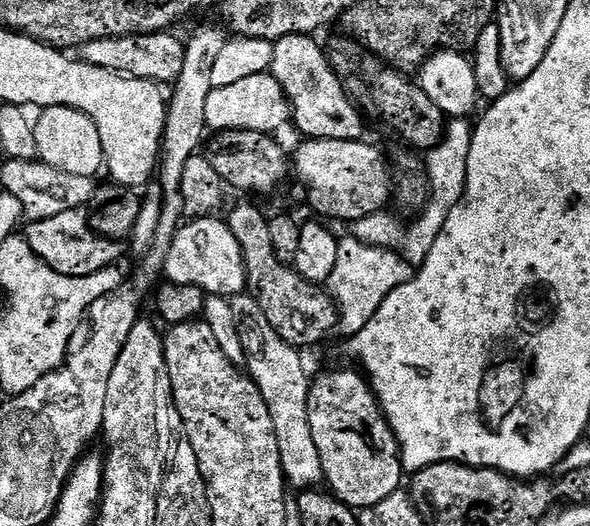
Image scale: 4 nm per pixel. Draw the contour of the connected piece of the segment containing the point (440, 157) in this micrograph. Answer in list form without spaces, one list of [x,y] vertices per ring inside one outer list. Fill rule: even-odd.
[[[463,118],[452,119],[443,133],[441,143],[426,153],[431,197],[423,213],[406,224],[398,215],[390,211],[374,212],[372,216],[354,221],[353,234],[356,238],[369,246],[388,248],[391,252],[398,252],[412,266],[421,265],[425,262],[425,258],[429,258],[429,250],[433,250],[433,242],[437,234],[441,234],[445,226],[445,218],[449,218],[453,206],[457,206],[457,202],[463,199],[473,131],[472,125],[470,123],[467,125],[467,123],[468,121]]]

